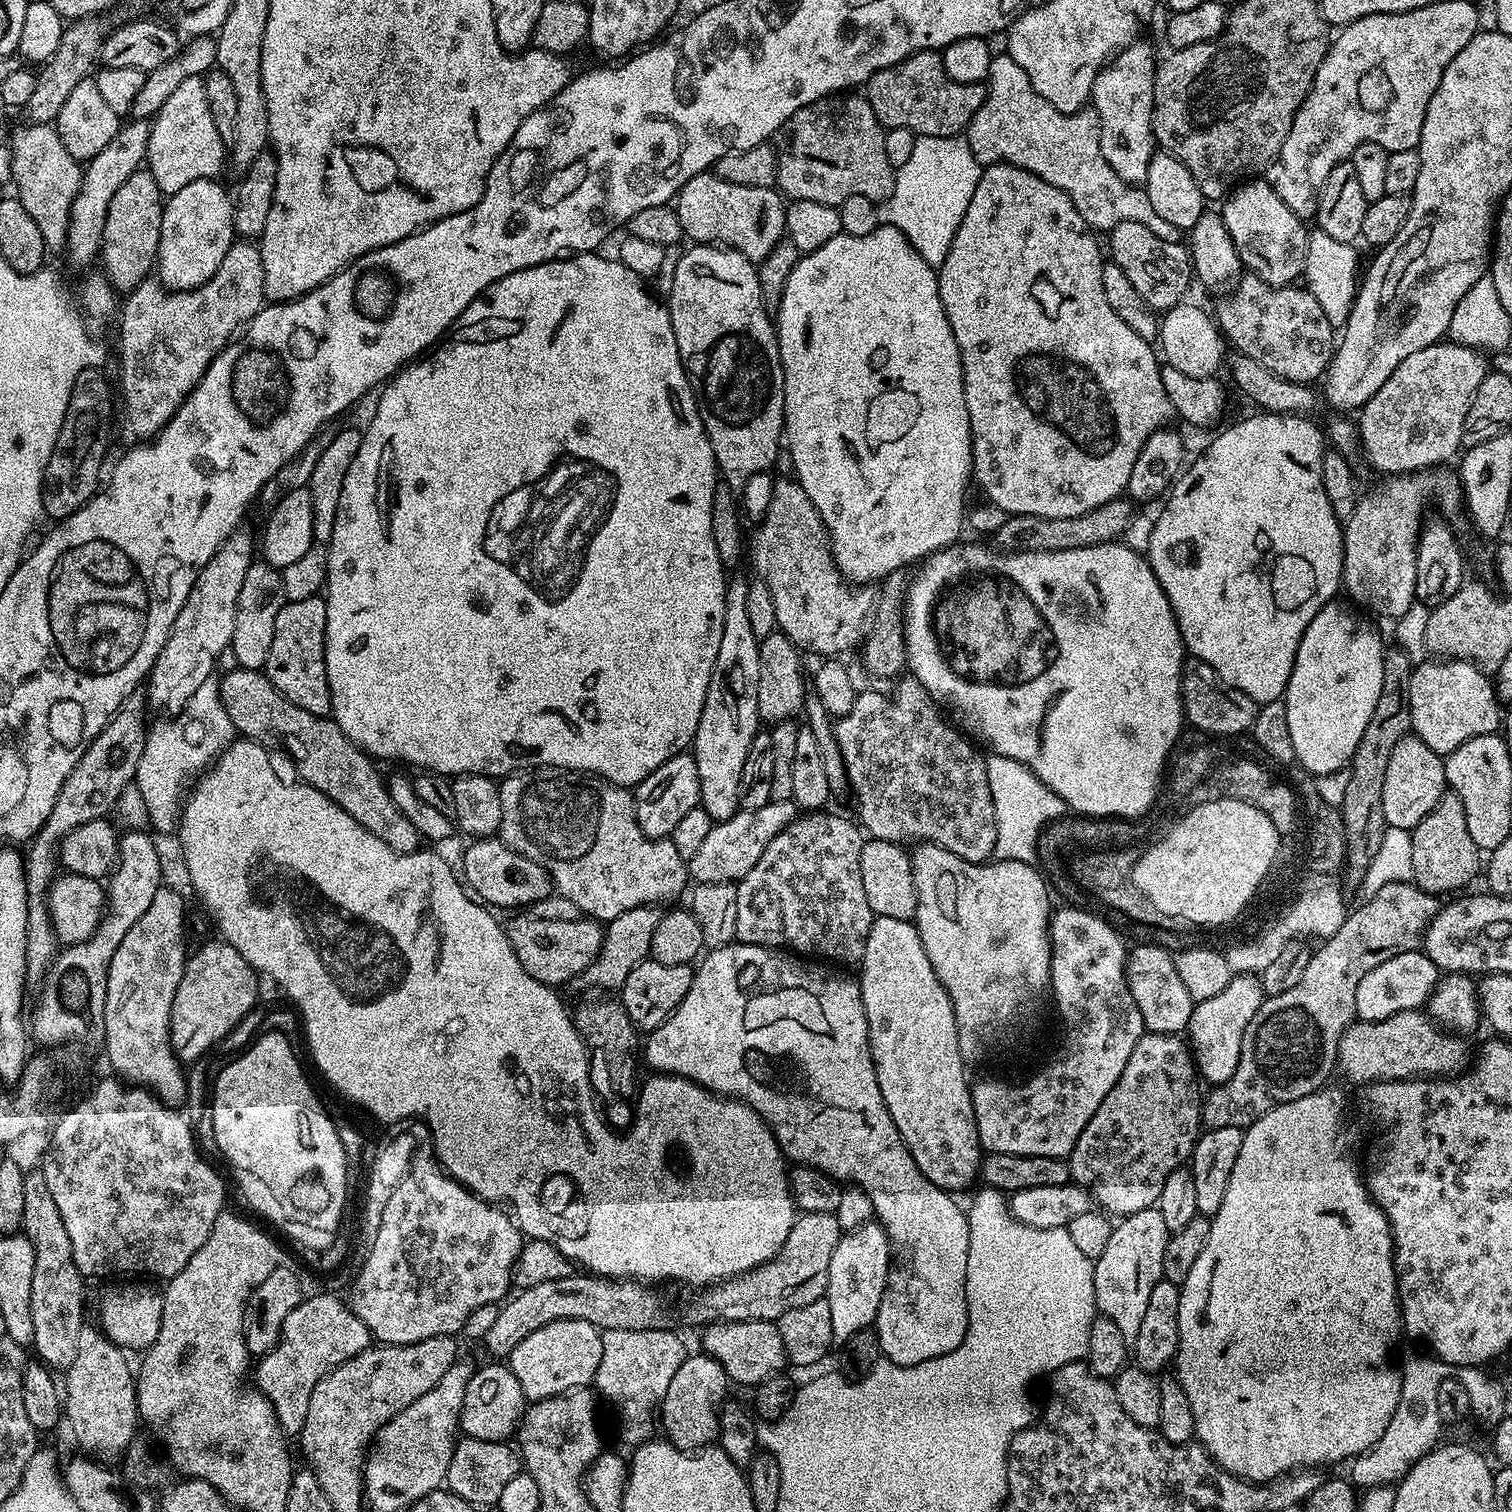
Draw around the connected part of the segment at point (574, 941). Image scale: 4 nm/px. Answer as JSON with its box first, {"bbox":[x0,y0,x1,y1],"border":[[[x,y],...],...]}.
{"bbox":[506,914,604,986],"border":[[[524,914],[517,920],[507,921],[506,931],[510,946],[514,954],[518,954],[518,962],[522,962],[526,974],[549,986],[564,984],[567,980],[575,981],[604,947],[604,928],[591,918],[574,922],[550,922],[534,920],[531,915]]]}

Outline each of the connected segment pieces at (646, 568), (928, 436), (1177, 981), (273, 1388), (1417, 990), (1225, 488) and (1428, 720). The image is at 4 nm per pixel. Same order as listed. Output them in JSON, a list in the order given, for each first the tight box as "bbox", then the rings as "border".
[{"bbox":[322,254,726,786],"border":[[[573,254],[567,258],[530,266],[526,270],[518,270],[514,274],[506,274],[506,278],[494,281],[481,296],[470,302],[470,306],[466,306],[466,310],[456,319],[450,335],[439,347],[429,351],[423,358],[401,367],[400,371],[383,385],[384,393],[376,404],[376,413],[373,414],[368,428],[363,429],[362,446],[358,446],[358,454],[354,454],[350,470],[346,470],[346,482],[342,482],[342,498],[338,498],[338,514],[334,530],[330,534],[326,578],[322,589],[326,602],[324,661],[326,682],[330,682],[331,719],[335,720],[342,734],[350,738],[350,742],[354,742],[377,761],[401,760],[404,764],[413,764],[420,768],[416,770],[445,778],[503,778],[511,776],[513,772],[537,766],[567,768],[570,772],[601,776],[611,784],[635,786],[641,784],[650,774],[654,774],[658,766],[681,755],[696,736],[698,722],[702,718],[702,706],[706,702],[706,690],[710,686],[710,674],[714,670],[714,658],[718,658],[718,646],[722,643],[722,622],[726,622],[726,569],[718,558],[718,546],[714,546],[714,530],[710,526],[710,510],[718,483],[718,469],[710,438],[702,426],[696,396],[678,354],[678,342],[674,338],[674,326],[668,317],[667,307],[651,292],[652,297],[644,289],[645,281],[621,264],[619,259],[607,260],[600,255]]]},{"bbox":[774,224,973,586],"border":[[[881,224],[880,227],[875,228],[870,234],[862,234],[861,236],[846,236],[841,234],[830,238],[830,242],[826,242],[826,246],[818,246],[818,250],[806,252],[801,255],[798,266],[794,266],[794,270],[790,270],[790,278],[786,278],[786,290],[782,294],[778,307],[775,309],[774,323],[776,326],[776,340],[780,344],[780,361],[782,362],[782,370],[784,371],[784,431],[786,433],[786,452],[792,455],[792,468],[796,471],[794,473],[795,479],[802,486],[802,490],[806,490],[810,502],[814,502],[814,506],[826,526],[828,538],[832,541],[832,557],[835,558],[838,570],[844,575],[844,579],[856,586],[868,586],[871,580],[876,580],[875,582],[883,581],[884,577],[889,576],[890,573],[907,569],[909,567],[907,564],[914,563],[913,565],[915,565],[917,562],[923,561],[924,557],[932,555],[933,552],[937,552],[943,548],[949,548],[950,545],[957,543],[961,539],[960,531],[965,531],[966,528],[964,499],[968,496],[968,480],[970,484],[970,481],[973,479],[972,431],[970,430],[970,410],[966,410],[966,390],[964,389],[962,358],[958,350],[958,342],[954,342],[954,330],[950,330],[950,322],[946,318],[946,310],[942,306],[940,277],[937,269],[931,268],[926,262],[926,258],[922,258],[922,254],[918,254],[918,250],[914,250],[914,246],[902,234],[902,230],[898,230],[889,224]]]},{"bbox":[1124,942,1194,1036],"border":[[[1151,942],[1140,944],[1136,949],[1133,947],[1128,953],[1124,973],[1130,986],[1130,994],[1134,994],[1134,1002],[1142,1014],[1145,1029],[1148,1032],[1174,1036],[1187,1029],[1194,1001],[1178,974],[1173,953],[1168,951],[1167,947]]]},{"bbox":[254,1292,373,1434],"border":[[[324,1292],[321,1296],[312,1296],[309,1298],[301,1299],[301,1302],[298,1306],[294,1306],[294,1310],[290,1310],[290,1314],[286,1314],[286,1322],[282,1326],[282,1334],[280,1335],[280,1340],[276,1343],[276,1348],[274,1350],[270,1350],[265,1356],[259,1357],[257,1366],[254,1368],[254,1376],[256,1372],[256,1381],[254,1381],[255,1387],[258,1391],[261,1392],[264,1397],[270,1401],[272,1404],[273,1410],[276,1412],[276,1421],[280,1423],[280,1431],[285,1434],[299,1434],[302,1430],[302,1426],[306,1422],[306,1410],[310,1406],[310,1394],[314,1394],[314,1386],[320,1379],[323,1378],[326,1374],[330,1374],[334,1369],[338,1366],[342,1366],[347,1360],[350,1358],[354,1358],[358,1354],[362,1354],[366,1349],[370,1347],[373,1343],[372,1335],[370,1334],[370,1330],[365,1324],[362,1322],[362,1318],[358,1318],[355,1314],[353,1314],[351,1308],[348,1307],[347,1303],[343,1299],[340,1300],[336,1296],[331,1296],[330,1293]]]},{"bbox":[1356,950,1438,1020],"border":[[[1422,950],[1398,954],[1382,966],[1374,966],[1362,982],[1358,982],[1356,995],[1356,1014],[1362,1020],[1385,1020],[1390,1014],[1414,1012],[1423,1009],[1429,996],[1436,989],[1438,969],[1436,963]]]},{"bbox":[1146,412,1344,706],"border":[[[1260,412],[1255,415],[1248,416],[1245,420],[1230,425],[1225,432],[1218,433],[1209,442],[1208,449],[1180,473],[1179,480],[1172,485],[1163,501],[1164,509],[1160,516],[1155,517],[1156,525],[1154,534],[1150,534],[1146,559],[1174,610],[1185,649],[1195,659],[1210,665],[1229,689],[1242,690],[1242,694],[1263,706],[1285,695],[1284,688],[1286,692],[1300,651],[1302,634],[1306,634],[1306,626],[1310,626],[1318,610],[1333,603],[1335,596],[1332,595],[1341,591],[1344,574],[1344,530],[1334,510],[1330,510],[1330,498],[1326,498],[1326,486],[1322,486],[1322,458],[1326,451],[1326,436],[1321,425],[1319,428],[1312,418],[1304,414],[1286,416],[1275,412]]]},{"bbox":[1407,658,1502,754],"border":[[[1432,658],[1417,663],[1407,685],[1412,732],[1426,742],[1430,750],[1447,754],[1462,746],[1462,742],[1491,736],[1501,727],[1502,708],[1499,708],[1493,681],[1468,660]]]}]

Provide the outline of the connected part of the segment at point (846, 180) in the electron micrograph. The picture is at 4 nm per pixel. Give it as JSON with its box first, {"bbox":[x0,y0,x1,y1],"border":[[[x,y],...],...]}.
{"bbox":[776,94,896,208],"border":[[[860,94],[826,96],[823,100],[802,106],[802,110],[795,112],[788,121],[779,137],[780,148],[778,144],[776,152],[776,184],[789,201],[822,202],[831,208],[839,208],[846,198],[854,198],[854,194],[862,194],[862,198],[877,202],[890,198],[896,169],[890,158],[886,158],[886,129],[878,122],[868,99],[856,95]]]}

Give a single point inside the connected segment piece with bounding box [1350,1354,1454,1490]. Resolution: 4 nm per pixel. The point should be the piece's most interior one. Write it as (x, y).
(1413, 1431)

